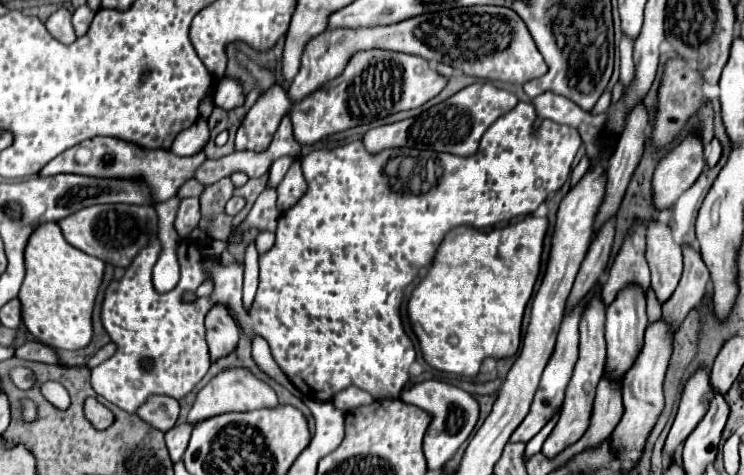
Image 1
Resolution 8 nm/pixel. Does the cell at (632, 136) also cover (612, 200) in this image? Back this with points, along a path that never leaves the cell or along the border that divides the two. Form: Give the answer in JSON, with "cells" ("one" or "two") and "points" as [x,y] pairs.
{"cells":"one","points":[[617,176]]}

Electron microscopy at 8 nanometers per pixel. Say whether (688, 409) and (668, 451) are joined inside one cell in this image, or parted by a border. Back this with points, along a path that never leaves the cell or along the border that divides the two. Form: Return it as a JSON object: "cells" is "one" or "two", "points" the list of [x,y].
{"cells":"one","points":[[678,429]]}

